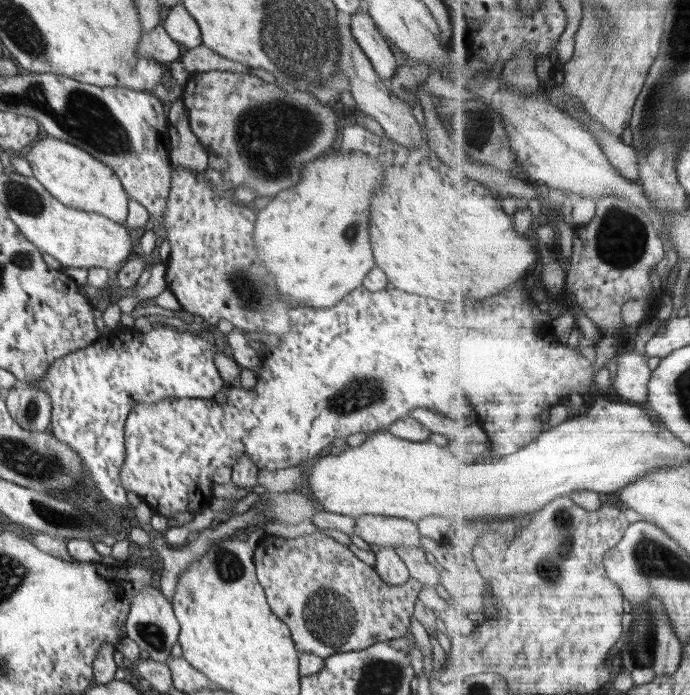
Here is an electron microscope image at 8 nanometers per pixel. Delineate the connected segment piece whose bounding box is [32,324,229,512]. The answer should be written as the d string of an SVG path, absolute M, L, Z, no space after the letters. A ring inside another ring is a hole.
M155 324L155 326L150 329L150 332L144 334L144 332L138 332L138 330L132 327L122 327L119 330L105 330L102 332L99 340L91 344L91 346L79 349L71 354L66 354L63 358L58 358L55 362L52 362L52 365L48 368L48 372L41 379L32 383L33 386L37 386L37 388L41 388L48 393L52 403L50 430L52 430L56 439L59 439L60 442L63 442L66 446L69 446L77 452L83 470L88 472L90 480L94 482L94 486L100 490L106 500L118 506L129 507L129 510L133 512L134 506L129 504L127 490L124 488L120 478L121 466L125 461L124 423L126 423L126 418L128 418L131 410L133 410L133 406L139 404L139 402L147 402L148 404L151 402L160 402L163 398L168 398L169 396L173 398L212 399L218 392L225 392L225 389L227 389L229 385L223 381L221 374L218 373L218 368L216 368L216 364L214 364L214 353L218 353L218 348L216 348L215 344L211 344L202 339L196 330L171 330L165 326Z

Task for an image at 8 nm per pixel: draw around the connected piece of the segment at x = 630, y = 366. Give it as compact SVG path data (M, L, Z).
M636 351L623 355L617 354L619 365L614 390L628 401L648 404L650 400L650 383L654 376L654 368L648 364L646 356Z

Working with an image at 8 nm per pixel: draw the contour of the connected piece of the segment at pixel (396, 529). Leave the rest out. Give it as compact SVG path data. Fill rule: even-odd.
M365 514L355 518L355 530L352 536L360 536L368 544L377 544L380 547L406 547L421 548L420 530L411 520Z

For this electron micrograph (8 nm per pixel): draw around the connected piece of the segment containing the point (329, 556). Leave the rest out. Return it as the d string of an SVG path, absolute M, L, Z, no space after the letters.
M316 531L295 538L265 536L254 551L256 575L265 590L271 611L288 625L297 651L328 658L338 652L364 650L379 642L410 633L410 618L415 616L415 602L423 585L414 578L392 586L383 582L374 566L358 559L346 545Z

